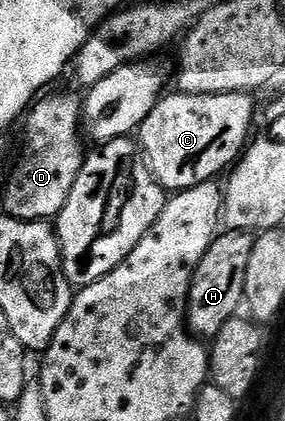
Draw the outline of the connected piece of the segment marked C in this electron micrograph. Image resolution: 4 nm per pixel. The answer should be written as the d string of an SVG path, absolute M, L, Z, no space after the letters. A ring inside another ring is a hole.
M244 91L218 95L172 94L162 97L155 105L155 109L147 113L147 117L141 122L136 132L135 139L139 144L139 151L144 158L145 165L155 177L158 185L165 188L166 192L176 193L191 189L200 183L216 180L221 170L224 172L232 168L241 158L251 139L249 130L253 127L254 96Z

